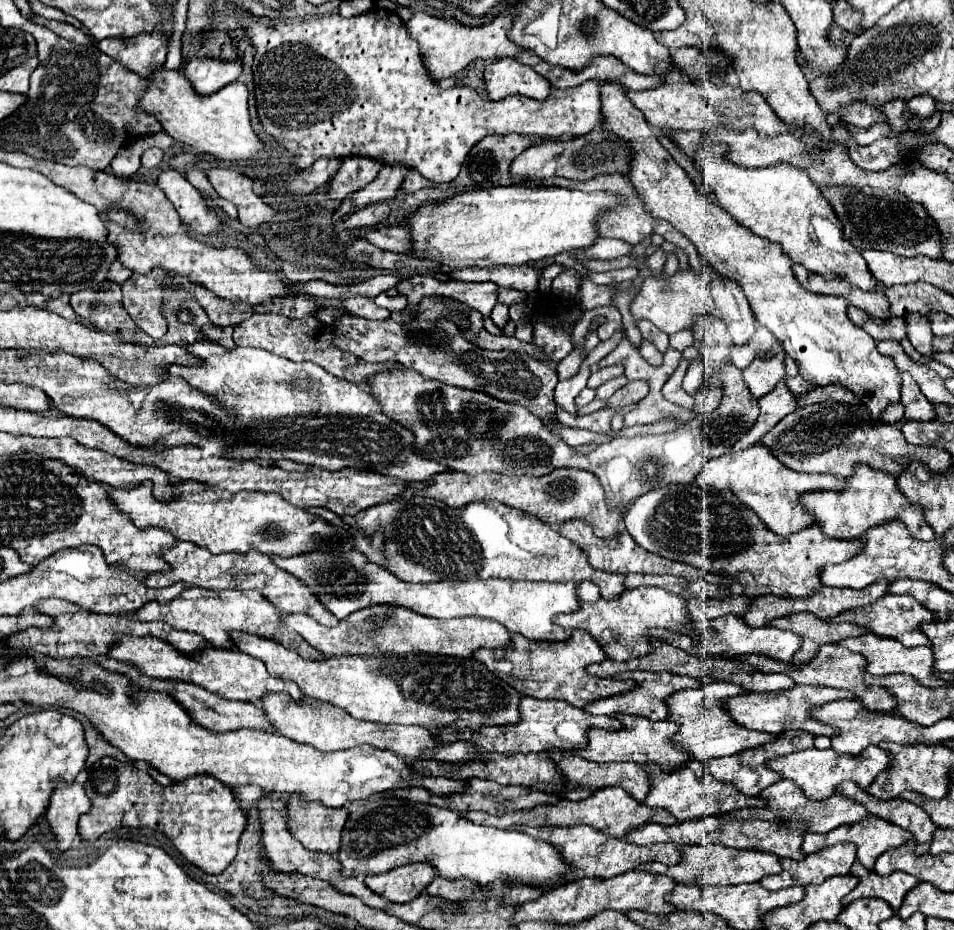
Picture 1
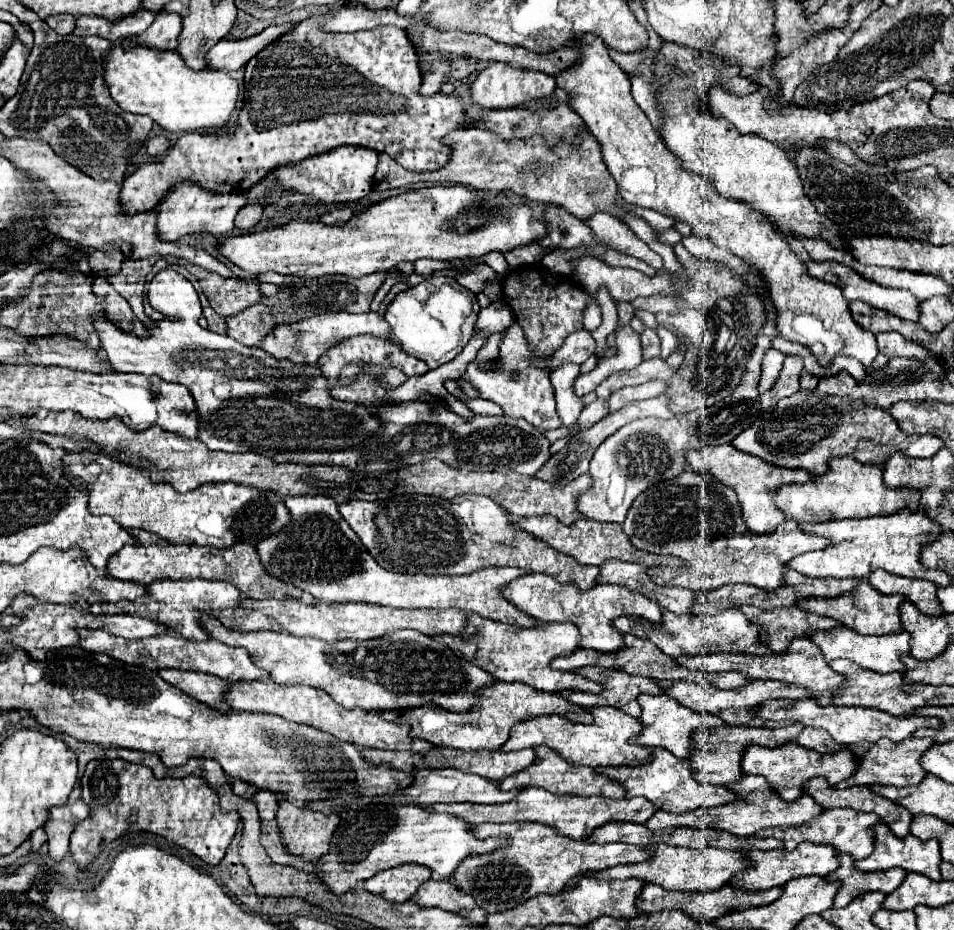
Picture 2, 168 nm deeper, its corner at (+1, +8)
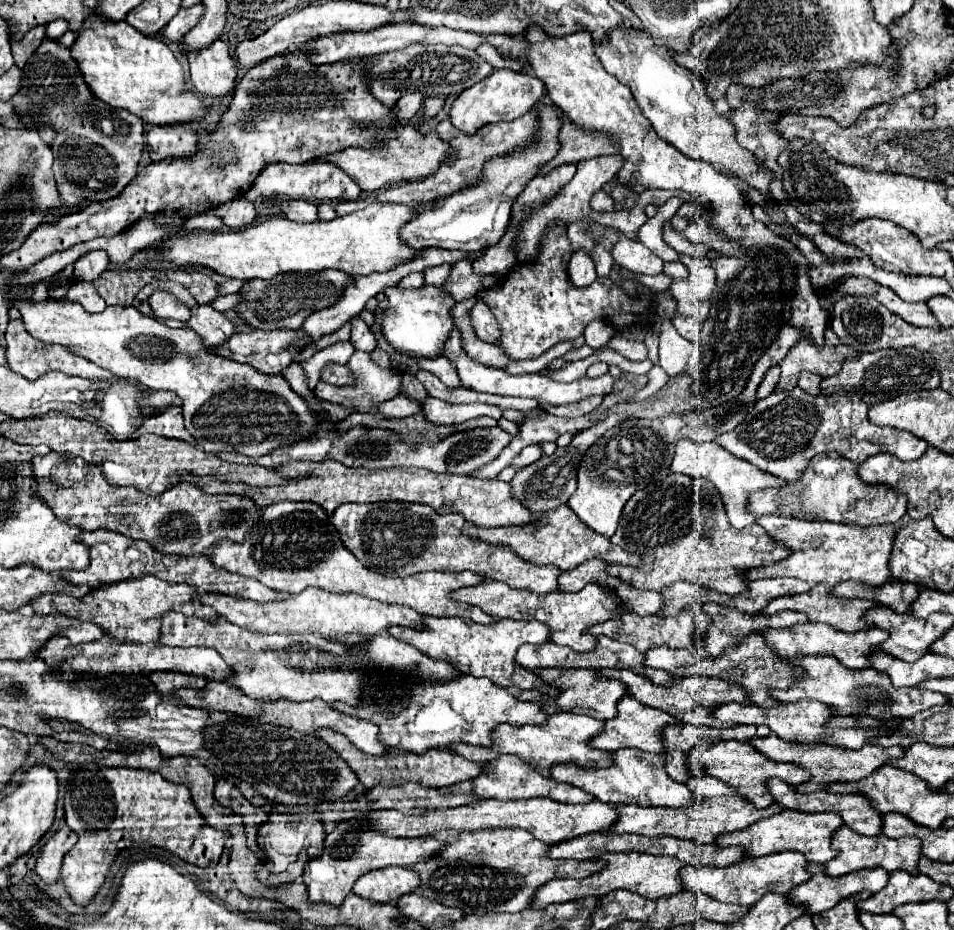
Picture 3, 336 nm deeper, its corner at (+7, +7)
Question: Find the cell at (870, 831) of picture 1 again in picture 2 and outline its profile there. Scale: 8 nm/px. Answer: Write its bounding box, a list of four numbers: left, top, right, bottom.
[757,808,881,860]

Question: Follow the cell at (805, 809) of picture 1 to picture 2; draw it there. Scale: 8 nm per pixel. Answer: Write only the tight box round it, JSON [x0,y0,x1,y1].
[647,776,823,836]

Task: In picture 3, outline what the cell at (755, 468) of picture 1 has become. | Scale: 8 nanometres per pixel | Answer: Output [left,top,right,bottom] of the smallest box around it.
[671,439,785,529]

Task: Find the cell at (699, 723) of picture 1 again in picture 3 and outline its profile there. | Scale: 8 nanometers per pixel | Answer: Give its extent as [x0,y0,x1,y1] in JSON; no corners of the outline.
[591,695,673,753]

